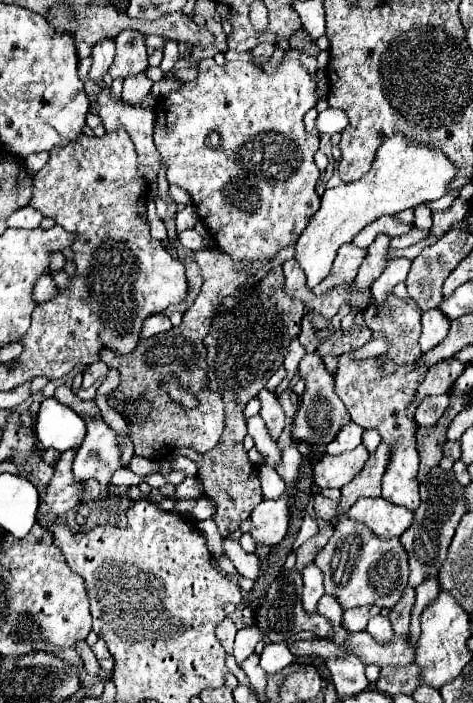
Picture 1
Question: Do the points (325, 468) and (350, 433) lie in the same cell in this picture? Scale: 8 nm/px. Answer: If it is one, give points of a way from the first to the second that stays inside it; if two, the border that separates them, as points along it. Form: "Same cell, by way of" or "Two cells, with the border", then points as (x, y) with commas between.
Two cells, with the border (327, 452), (330, 455), (340, 455), (340, 453), (344, 453), (344, 451), (351, 451), (352, 449), (355, 449), (358, 445), (362, 444)

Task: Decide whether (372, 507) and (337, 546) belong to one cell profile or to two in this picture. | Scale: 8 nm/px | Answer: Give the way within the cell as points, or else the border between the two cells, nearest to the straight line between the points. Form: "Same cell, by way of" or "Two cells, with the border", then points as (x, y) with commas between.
Two cells, with the border (347, 514), (352, 521), (363, 523), (374, 535), (382, 539), (399, 538)

